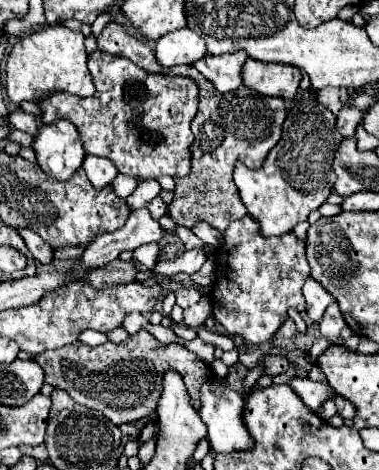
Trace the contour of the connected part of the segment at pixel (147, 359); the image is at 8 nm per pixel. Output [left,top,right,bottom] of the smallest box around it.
[34,330,212,426]

